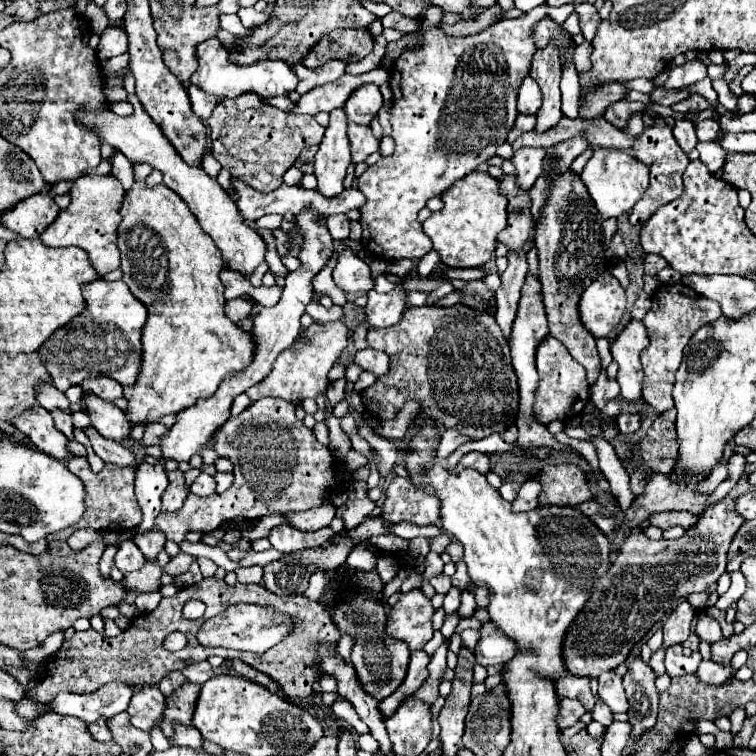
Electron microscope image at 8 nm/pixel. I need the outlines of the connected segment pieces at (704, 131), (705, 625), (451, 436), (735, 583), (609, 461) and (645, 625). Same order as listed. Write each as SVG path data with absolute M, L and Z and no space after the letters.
M698 119L696 121L696 131L698 131L698 139L700 141L712 141L716 139L720 125L714 119Z
M698 617L698 623L696 623L696 633L702 641L708 641L708 643L716 643L722 639L722 631L720 631L720 625L714 617Z
M446 429L444 435L442 435L442 441L440 441L440 447L438 447L438 455L440 455L442 459L446 459L454 449L458 449L458 447L460 447L462 443L466 443L466 441L472 441L472 437L462 435L462 433L456 431L456 429Z
M740 571L732 573L732 585L730 585L730 589L718 599L716 607L718 607L718 609L728 609L732 603L736 603L736 601L742 597L744 591L746 591L746 579L744 579L744 575L742 575Z
M590 437L588 441L596 447L596 455L600 459L600 469L604 471L606 479L610 481L612 495L618 499L618 505L626 511L632 505L634 495L630 493L628 473L624 471L622 463L618 461L618 457L614 453L614 447L606 439L602 439L602 437Z
M746 467L738 485L724 499L708 507L700 523L690 527L680 539L650 541L642 531L626 539L616 563L594 583L590 601L586 601L582 613L578 613L578 619L566 631L562 655L566 657L568 673L576 677L598 677L604 671L616 669L628 659L634 645L674 609L676 601L700 593L718 581L726 569L730 541L744 523L734 513L734 497L750 489L748 471Z

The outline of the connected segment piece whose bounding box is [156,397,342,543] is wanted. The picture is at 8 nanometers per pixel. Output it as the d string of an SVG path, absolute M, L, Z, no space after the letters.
M274 397L262 401L262 409L258 409L258 401L254 401L246 411L230 417L230 421L214 433L214 451L218 457L226 457L234 463L234 483L222 495L198 497L188 493L180 511L162 511L156 519L156 527L166 539L180 543L188 531L210 533L236 517L252 521L272 513L306 511L322 505L320 497L324 491L342 485L342 479L330 469L334 455L314 439L314 433L304 427L302 421L296 419L294 405L286 401L274 403L270 399Z

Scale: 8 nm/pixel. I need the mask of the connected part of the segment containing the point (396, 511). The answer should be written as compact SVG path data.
M394 477L386 487L386 503L382 507L382 521L396 525L410 521L416 525L436 525L440 521L440 501L414 485L404 477Z

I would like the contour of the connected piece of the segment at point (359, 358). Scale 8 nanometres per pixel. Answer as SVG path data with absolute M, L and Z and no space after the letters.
M364 349L356 353L354 363L358 363L364 371L374 373L376 377L382 377L388 373L390 363L388 363L388 355L382 351L374 351L374 349Z

